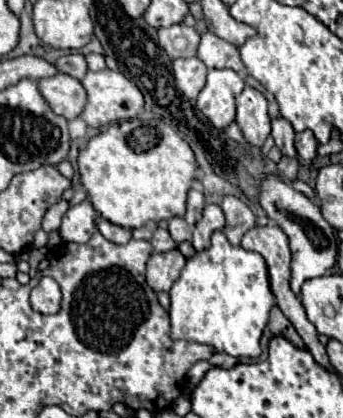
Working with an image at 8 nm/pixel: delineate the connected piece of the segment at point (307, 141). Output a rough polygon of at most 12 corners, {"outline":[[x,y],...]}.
{"outline":[[309,131],[295,133],[295,147],[301,159],[317,155],[317,139]]}

